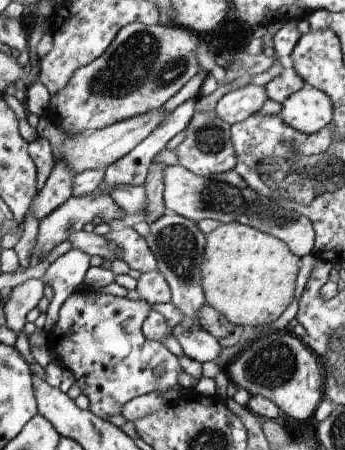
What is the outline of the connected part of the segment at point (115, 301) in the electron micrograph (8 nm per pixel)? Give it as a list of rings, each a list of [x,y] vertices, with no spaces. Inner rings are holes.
[[[75,290],[59,309],[57,322],[46,336],[48,348],[59,359],[60,366],[73,373],[82,394],[90,400],[89,410],[99,418],[109,420],[115,414],[122,414],[123,406],[138,396],[153,391],[165,393],[180,387],[177,379],[179,372],[183,371],[180,360],[161,341],[149,340],[143,334],[143,322],[150,312],[151,306],[145,299],[134,301],[128,297],[101,294],[93,290]],[[155,368],[164,368],[166,372],[163,376],[155,376]]]

